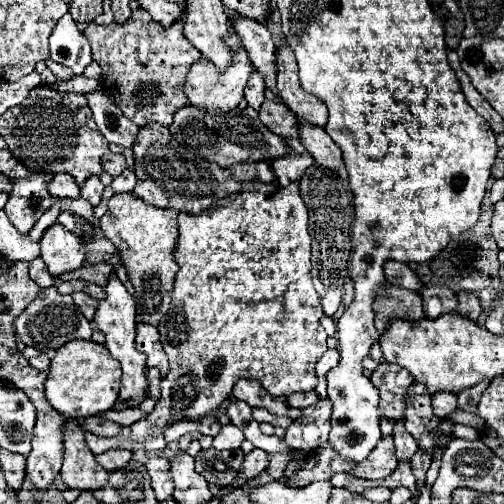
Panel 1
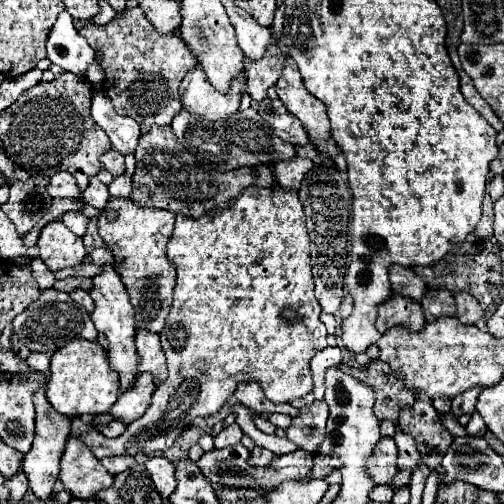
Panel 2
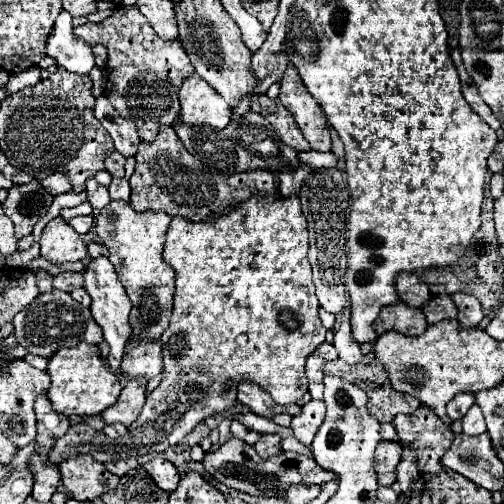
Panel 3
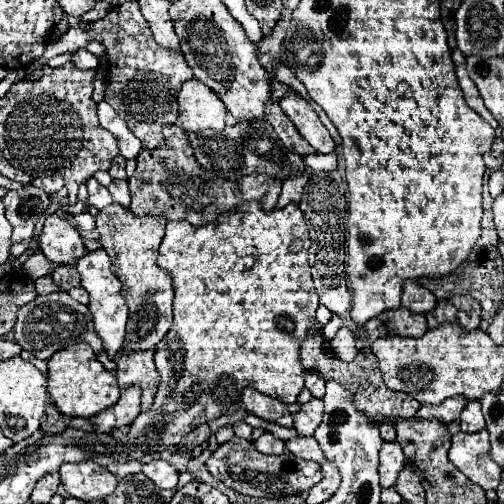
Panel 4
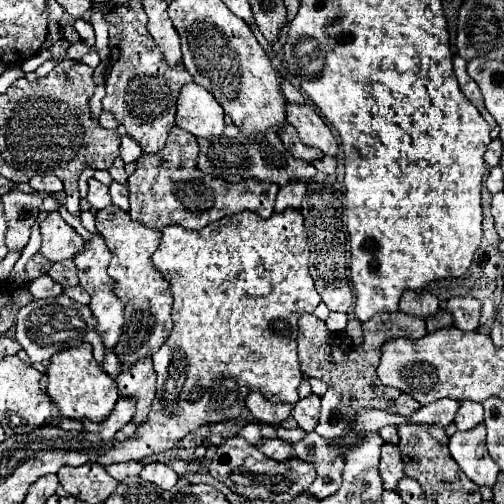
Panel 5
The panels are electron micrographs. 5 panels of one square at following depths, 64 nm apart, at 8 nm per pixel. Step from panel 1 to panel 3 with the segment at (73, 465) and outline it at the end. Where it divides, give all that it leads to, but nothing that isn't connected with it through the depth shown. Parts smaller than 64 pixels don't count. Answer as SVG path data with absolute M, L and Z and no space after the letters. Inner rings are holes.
M76 454L58 464L66 492L76 500L94 500L116 488L118 478L90 454Z

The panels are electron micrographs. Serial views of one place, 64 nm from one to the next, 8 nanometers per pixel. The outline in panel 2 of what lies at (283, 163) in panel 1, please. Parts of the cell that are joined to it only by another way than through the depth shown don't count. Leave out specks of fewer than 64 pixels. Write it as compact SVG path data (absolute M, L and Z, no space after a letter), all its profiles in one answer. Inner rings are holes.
M294 156L290 160L278 162L274 166L274 176L278 180L278 184L284 190L298 190L300 188L300 180L304 178L304 174L314 166L314 162L310 158L300 158Z

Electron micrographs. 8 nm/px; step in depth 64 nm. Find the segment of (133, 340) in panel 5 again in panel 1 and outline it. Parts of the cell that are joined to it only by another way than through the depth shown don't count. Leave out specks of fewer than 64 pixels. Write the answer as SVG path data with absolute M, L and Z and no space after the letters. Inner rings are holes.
M132 192L114 194L108 202L108 212L100 218L100 230L120 252L122 264L136 288L136 320L158 326L160 318L168 312L170 294L178 264L174 260L178 240L178 214L170 208L156 208Z

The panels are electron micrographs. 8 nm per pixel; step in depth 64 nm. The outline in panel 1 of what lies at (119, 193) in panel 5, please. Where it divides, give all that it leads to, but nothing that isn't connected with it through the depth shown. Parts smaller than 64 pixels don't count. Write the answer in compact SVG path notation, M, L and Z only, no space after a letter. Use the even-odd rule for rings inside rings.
M126 168L126 170L124 170L120 176L116 176L114 182L112 182L114 192L132 192L134 186L136 186L136 174L134 174L134 170L130 170L130 168Z

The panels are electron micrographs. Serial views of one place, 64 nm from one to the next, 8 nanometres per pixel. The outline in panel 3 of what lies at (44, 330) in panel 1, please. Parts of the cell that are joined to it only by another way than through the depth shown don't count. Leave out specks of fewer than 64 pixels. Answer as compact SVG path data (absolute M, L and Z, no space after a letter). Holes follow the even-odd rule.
M52 290L46 294L40 294L28 308L18 312L14 316L14 334L20 346L24 346L30 354L40 354L40 356L52 356L58 348L62 346L72 346L72 332L80 332L80 338L90 342L90 344L100 344L102 342L102 332L100 326L92 320L90 310L78 304L68 292L62 290Z

